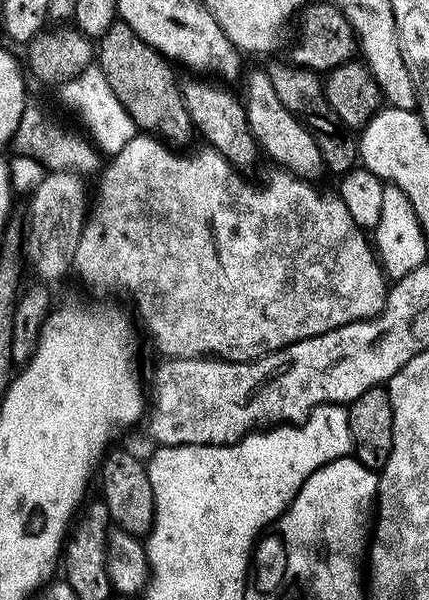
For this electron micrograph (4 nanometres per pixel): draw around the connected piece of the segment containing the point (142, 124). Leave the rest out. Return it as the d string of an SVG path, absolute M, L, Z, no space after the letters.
M116 20L115 24L109 27L109 31L105 31L105 35L98 38L97 64L120 101L121 107L129 113L139 131L152 134L175 147L186 146L183 144L190 139L191 133L193 134L191 116L185 107L180 78L175 78L168 58L153 47L149 47L149 43L142 41L124 21Z

